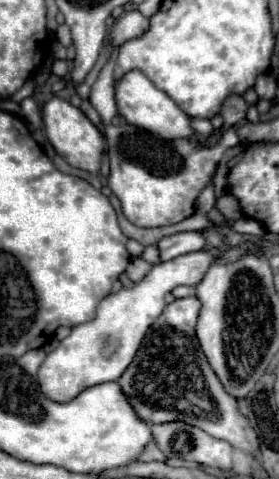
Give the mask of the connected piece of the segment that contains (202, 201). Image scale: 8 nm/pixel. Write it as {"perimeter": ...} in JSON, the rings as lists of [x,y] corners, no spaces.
{"perimeter":[[[208,186],[208,188],[202,190],[202,194],[200,194],[200,198],[198,198],[198,202],[196,202],[196,210],[198,210],[198,212],[210,212],[210,210],[214,208],[214,204],[216,204],[216,194],[214,194],[214,188]]]}

